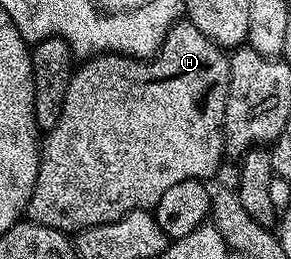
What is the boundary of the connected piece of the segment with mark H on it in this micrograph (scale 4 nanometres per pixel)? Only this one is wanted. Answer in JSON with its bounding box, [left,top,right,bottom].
[27,20,229,232]

